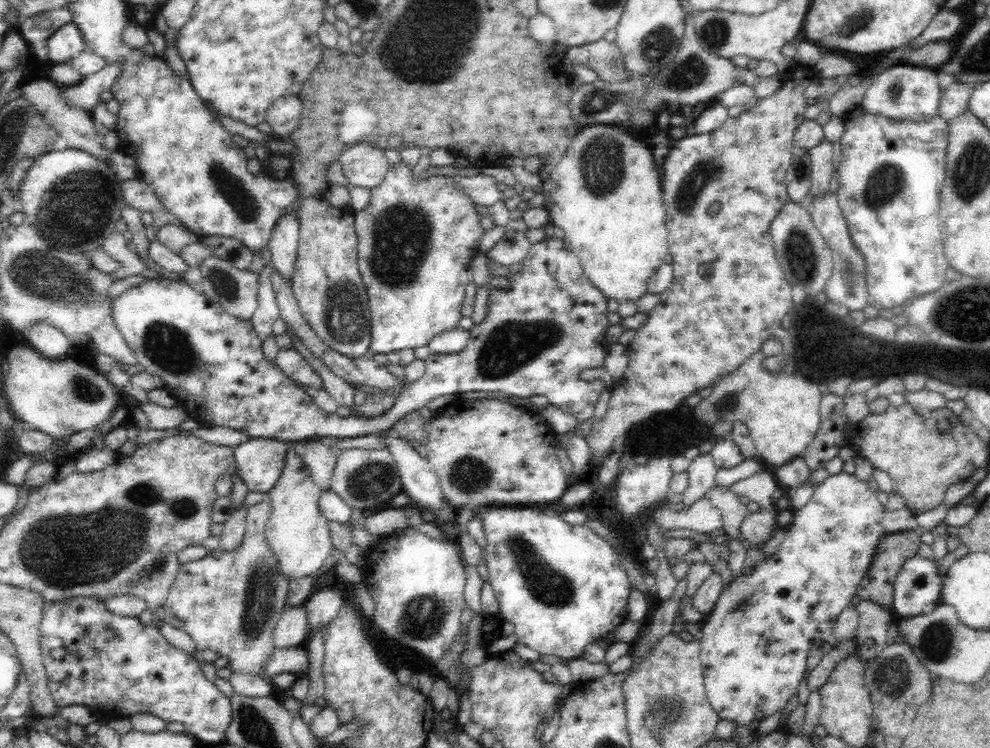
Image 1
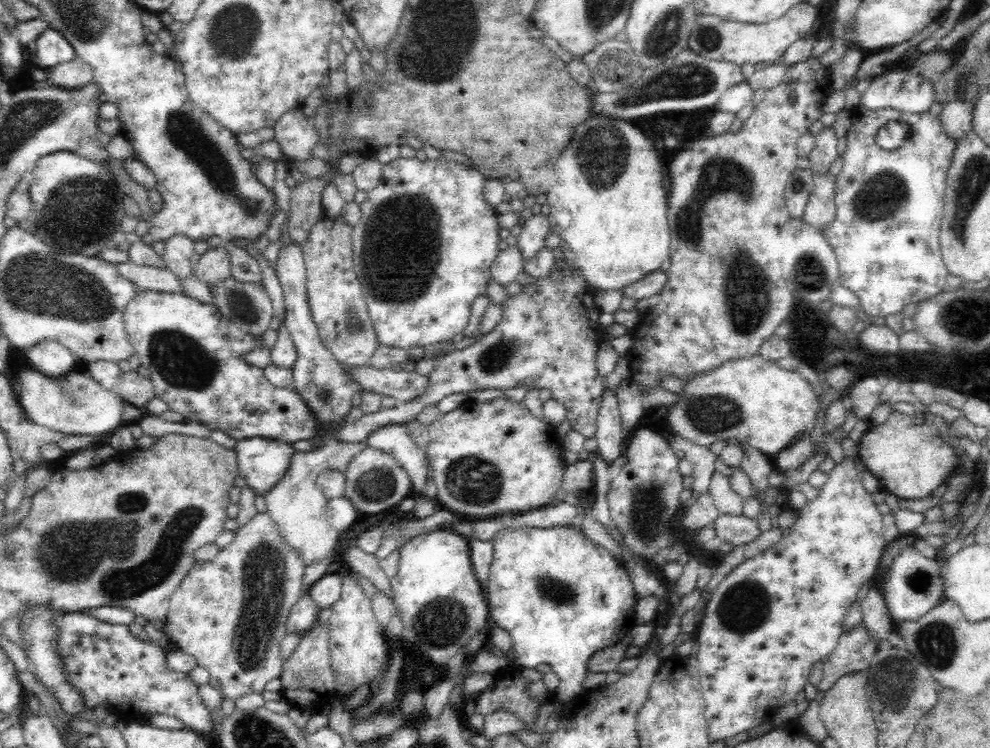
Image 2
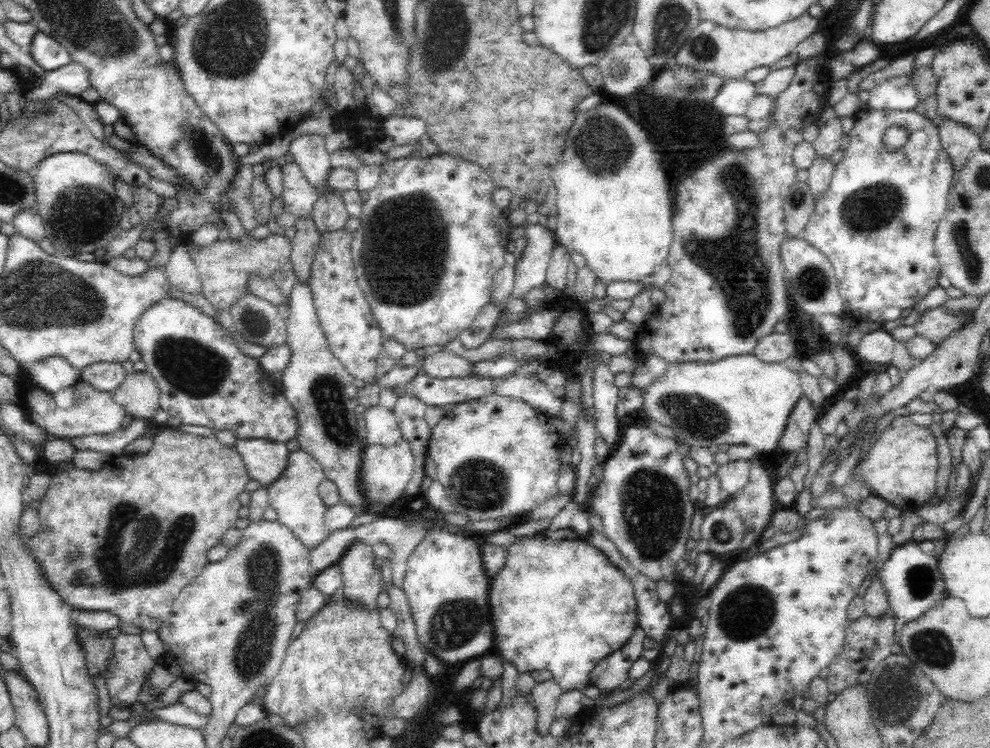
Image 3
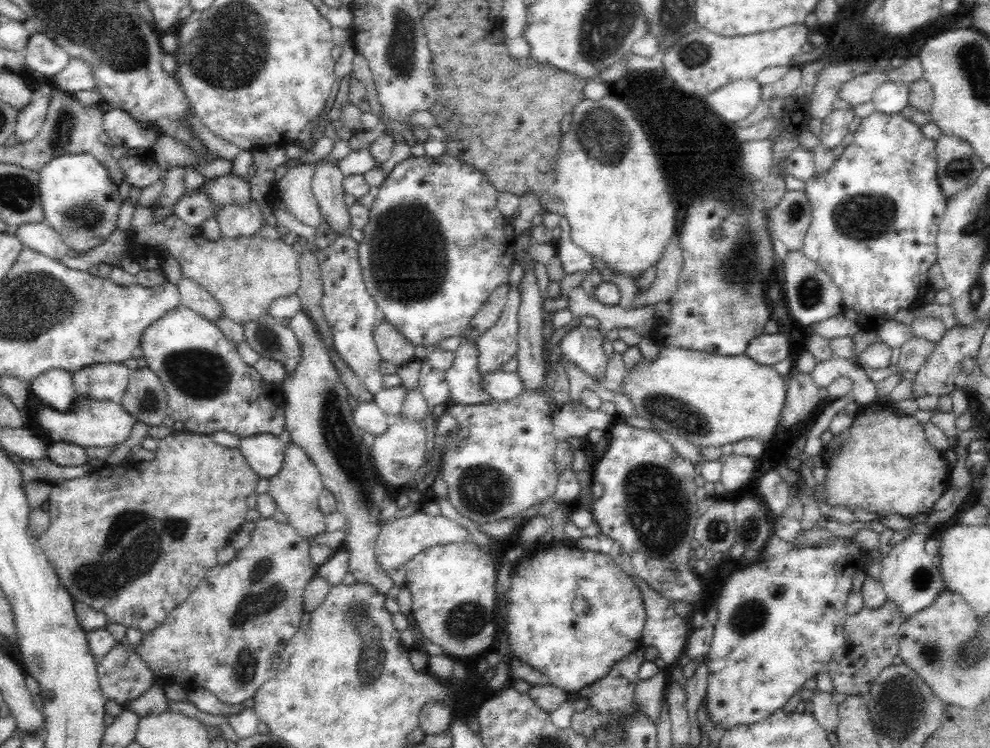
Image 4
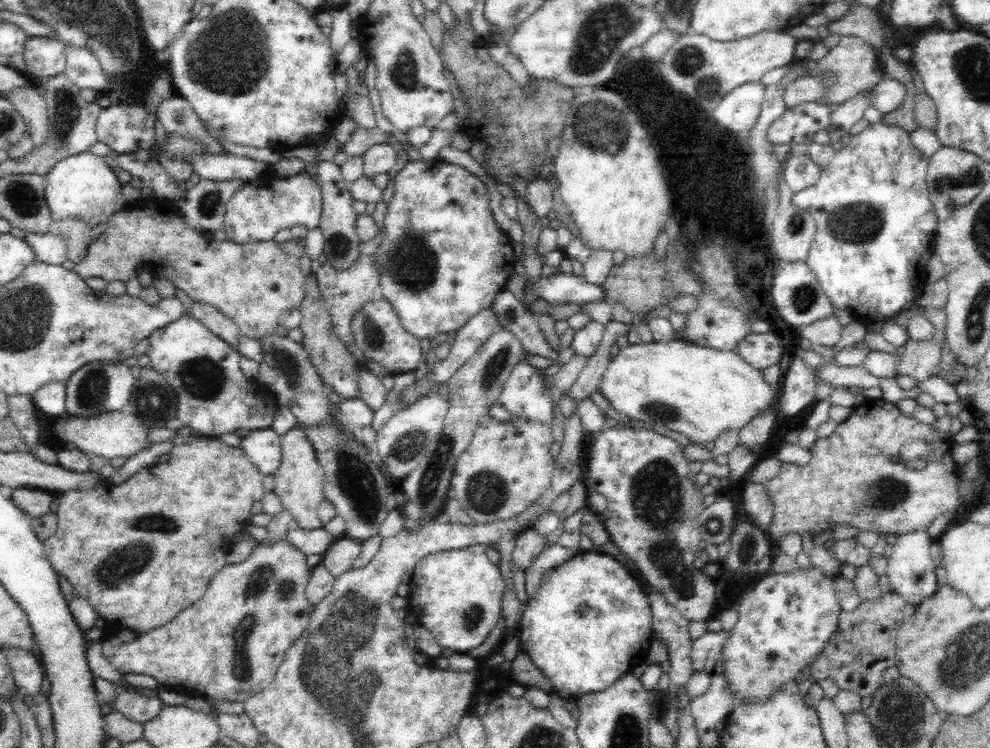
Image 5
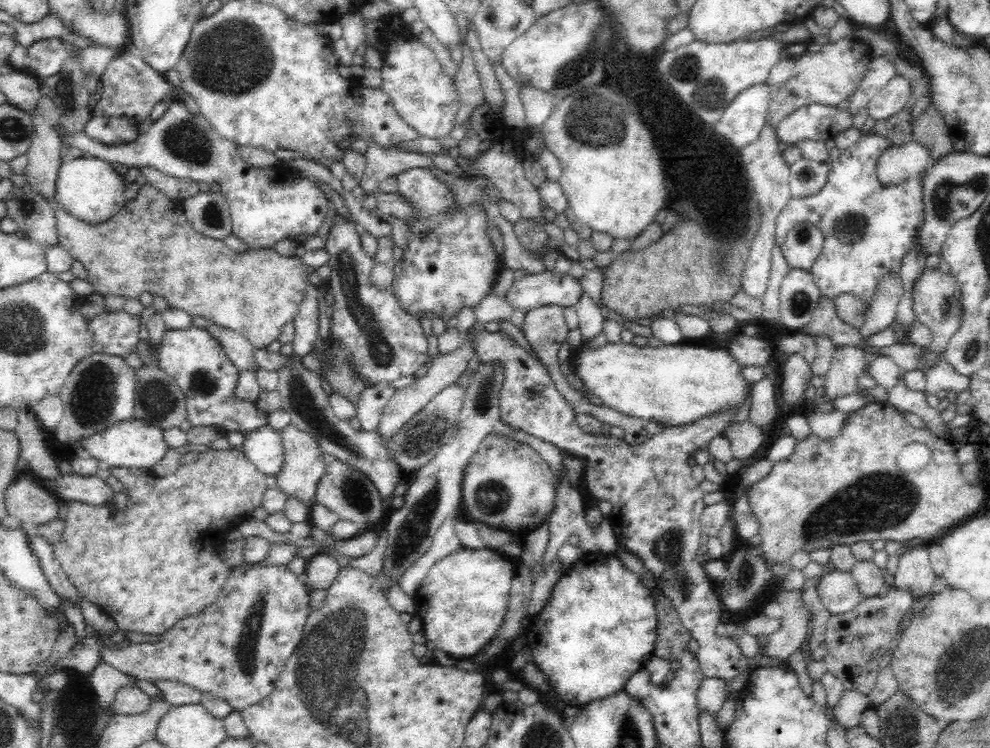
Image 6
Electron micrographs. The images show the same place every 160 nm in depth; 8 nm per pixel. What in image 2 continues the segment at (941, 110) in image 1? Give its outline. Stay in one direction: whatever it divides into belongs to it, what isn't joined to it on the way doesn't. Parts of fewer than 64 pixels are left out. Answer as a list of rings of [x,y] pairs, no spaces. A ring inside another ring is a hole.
[[[962,98],[953,99],[951,102],[944,104],[942,113],[939,115],[942,128],[955,142],[962,140],[972,124],[973,102],[962,101]]]

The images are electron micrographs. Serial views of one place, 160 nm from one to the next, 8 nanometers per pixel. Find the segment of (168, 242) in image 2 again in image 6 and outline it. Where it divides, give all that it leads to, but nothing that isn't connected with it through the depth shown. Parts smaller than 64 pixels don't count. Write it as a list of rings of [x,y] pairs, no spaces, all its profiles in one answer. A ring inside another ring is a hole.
[[[207,322],[207,331],[222,345],[222,348],[227,354],[228,360],[242,372],[242,370],[254,370],[258,369],[256,361],[254,361],[255,350],[252,343],[247,340],[235,330],[228,330],[218,326],[215,322]]]

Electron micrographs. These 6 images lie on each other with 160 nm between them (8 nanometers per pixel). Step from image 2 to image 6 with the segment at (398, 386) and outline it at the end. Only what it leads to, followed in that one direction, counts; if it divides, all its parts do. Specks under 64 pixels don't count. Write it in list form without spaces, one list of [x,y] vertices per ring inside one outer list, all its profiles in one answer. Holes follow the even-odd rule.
[[[485,328],[480,329],[473,338],[473,345],[474,354],[493,357],[493,360],[503,366],[503,383],[499,394],[500,421],[586,461],[585,479],[589,494],[595,500],[607,500],[612,503],[612,512],[606,516],[606,520],[612,526],[619,545],[625,551],[640,558],[643,566],[656,578],[658,588],[668,600],[672,601],[674,608],[678,611],[680,622],[691,632],[691,636],[699,644],[699,650],[695,657],[698,659],[703,676],[722,678],[726,681],[736,678],[742,670],[746,670],[748,662],[746,656],[743,656],[740,643],[716,634],[716,626],[721,624],[721,600],[712,590],[713,581],[707,576],[703,564],[696,560],[698,548],[701,546],[699,541],[702,532],[699,519],[706,506],[703,501],[705,493],[700,489],[699,482],[692,477],[692,469],[690,469],[690,456],[702,445],[710,442],[712,438],[722,434],[729,422],[736,416],[738,409],[728,409],[727,411],[722,409],[717,413],[703,416],[692,424],[677,427],[666,426],[660,434],[648,438],[642,444],[633,446],[633,444],[628,444],[624,438],[618,439],[612,435],[602,435],[601,433],[594,436],[584,432],[574,417],[576,411],[564,399],[564,395],[558,392],[549,370],[534,355],[530,355],[526,349],[518,345],[510,335],[489,333]]]

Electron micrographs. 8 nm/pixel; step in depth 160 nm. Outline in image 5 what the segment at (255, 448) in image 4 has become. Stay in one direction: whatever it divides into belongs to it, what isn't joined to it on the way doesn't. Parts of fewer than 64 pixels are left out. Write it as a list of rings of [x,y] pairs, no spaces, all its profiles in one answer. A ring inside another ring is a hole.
[[[272,428],[250,431],[240,447],[263,475],[273,475],[282,462],[281,436]]]

